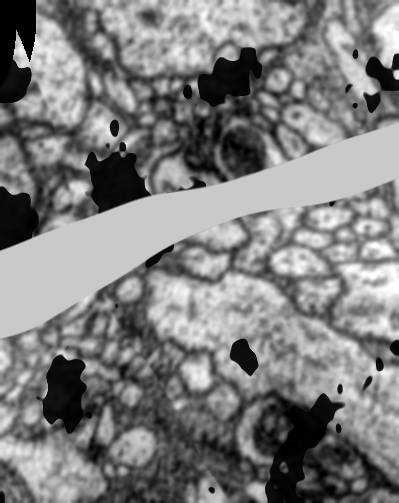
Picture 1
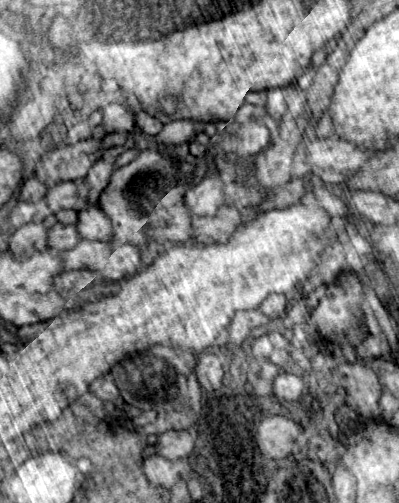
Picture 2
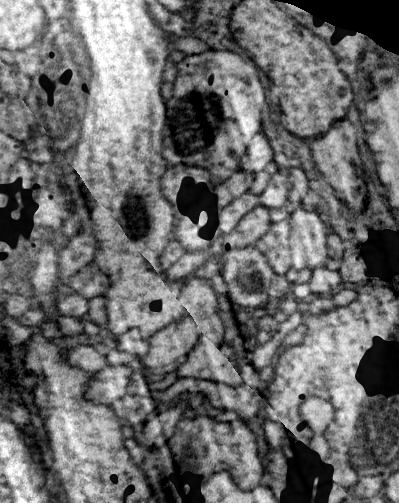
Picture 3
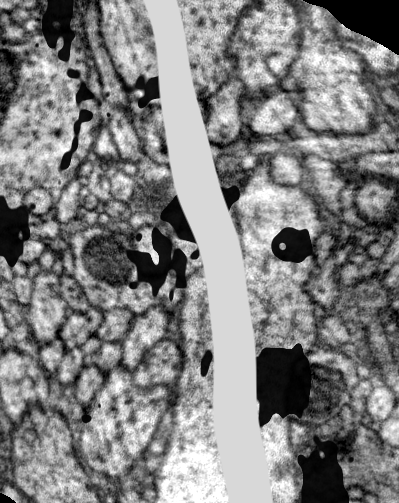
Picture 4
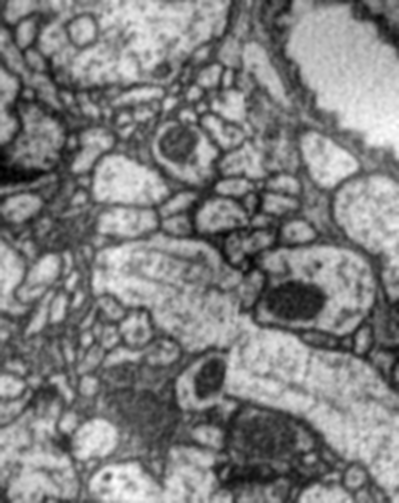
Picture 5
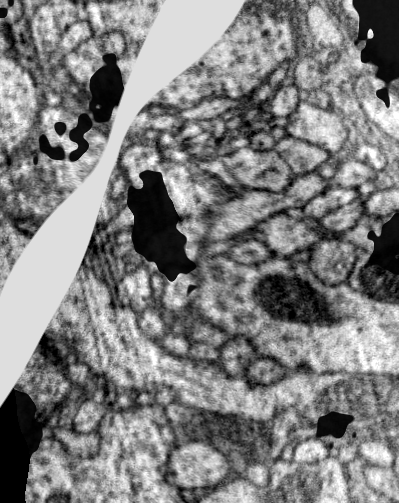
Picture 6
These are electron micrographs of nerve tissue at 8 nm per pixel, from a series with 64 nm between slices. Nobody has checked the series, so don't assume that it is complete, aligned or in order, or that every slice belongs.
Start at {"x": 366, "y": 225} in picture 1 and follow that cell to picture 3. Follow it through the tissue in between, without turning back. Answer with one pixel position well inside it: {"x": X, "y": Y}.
{"x": 276, "y": 193}

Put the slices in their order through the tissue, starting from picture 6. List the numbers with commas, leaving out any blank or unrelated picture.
6, 3, 5, 1, 4, 2

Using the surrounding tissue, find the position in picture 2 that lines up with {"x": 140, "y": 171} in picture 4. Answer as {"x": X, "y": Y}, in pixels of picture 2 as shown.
{"x": 279, "y": 147}

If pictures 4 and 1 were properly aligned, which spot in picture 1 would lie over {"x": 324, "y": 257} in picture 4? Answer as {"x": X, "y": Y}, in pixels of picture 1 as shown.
{"x": 175, "y": 357}

